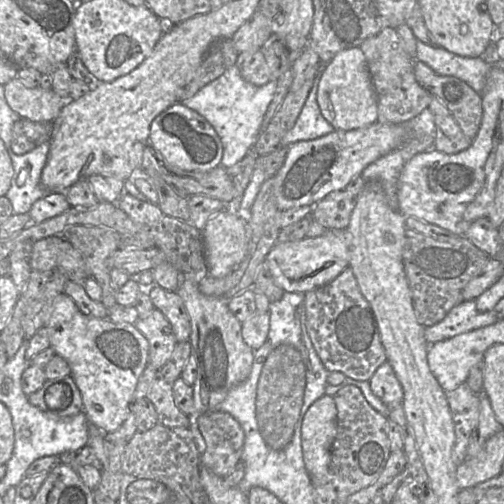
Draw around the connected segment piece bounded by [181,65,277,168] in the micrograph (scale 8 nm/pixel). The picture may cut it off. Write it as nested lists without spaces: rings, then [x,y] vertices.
[[[237,65],[200,88],[181,103],[202,115],[216,130],[223,144],[220,166],[228,168],[241,161],[256,142],[267,107],[273,99],[276,80],[262,86],[250,84],[242,78]]]

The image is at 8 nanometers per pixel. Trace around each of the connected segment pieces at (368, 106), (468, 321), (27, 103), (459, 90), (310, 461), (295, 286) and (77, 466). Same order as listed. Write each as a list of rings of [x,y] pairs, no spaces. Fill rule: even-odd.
[[[359,47],[342,50],[325,64],[318,85],[317,103],[323,117],[335,130],[355,130],[377,122],[377,96],[365,55]]]
[[[474,300],[462,301],[454,306],[438,323],[424,327],[424,338],[428,345],[450,339],[499,321],[493,311],[479,312]]]
[[[18,78],[4,85],[5,98],[12,110],[21,118],[32,121],[54,121],[71,98],[61,97],[51,89],[28,88]]]
[[[421,61],[415,62],[414,72],[419,84],[450,111],[462,132],[473,139],[481,124],[482,94],[459,78],[437,74]]]
[[[323,395],[308,408],[301,424],[303,460],[314,486],[326,482],[336,432],[335,401],[333,396]]]
[[[327,230],[316,238],[296,242],[276,243],[268,253],[264,265],[274,283],[289,293],[305,294],[334,280],[349,267],[351,235],[344,230]]]
[[[87,444],[81,449],[61,454],[59,457],[58,464],[71,466],[89,489],[92,491],[96,489],[102,476],[101,463]]]

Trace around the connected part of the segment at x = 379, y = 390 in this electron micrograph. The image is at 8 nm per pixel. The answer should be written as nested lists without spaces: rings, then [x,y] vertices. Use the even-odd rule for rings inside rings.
[[[386,361],[377,368],[369,384],[374,395],[389,407],[389,411],[401,404],[403,389],[389,362]]]

